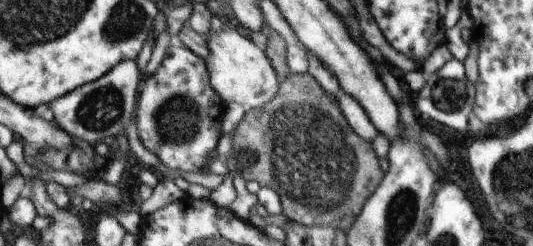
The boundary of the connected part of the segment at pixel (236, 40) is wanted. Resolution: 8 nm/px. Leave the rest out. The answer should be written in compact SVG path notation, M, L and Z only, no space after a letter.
M222 27L219 31L209 32L205 41L208 56L203 61L209 74L210 86L223 103L238 103L248 111L266 104L278 91L274 69L261 48L255 47L247 37L239 35L235 28Z

